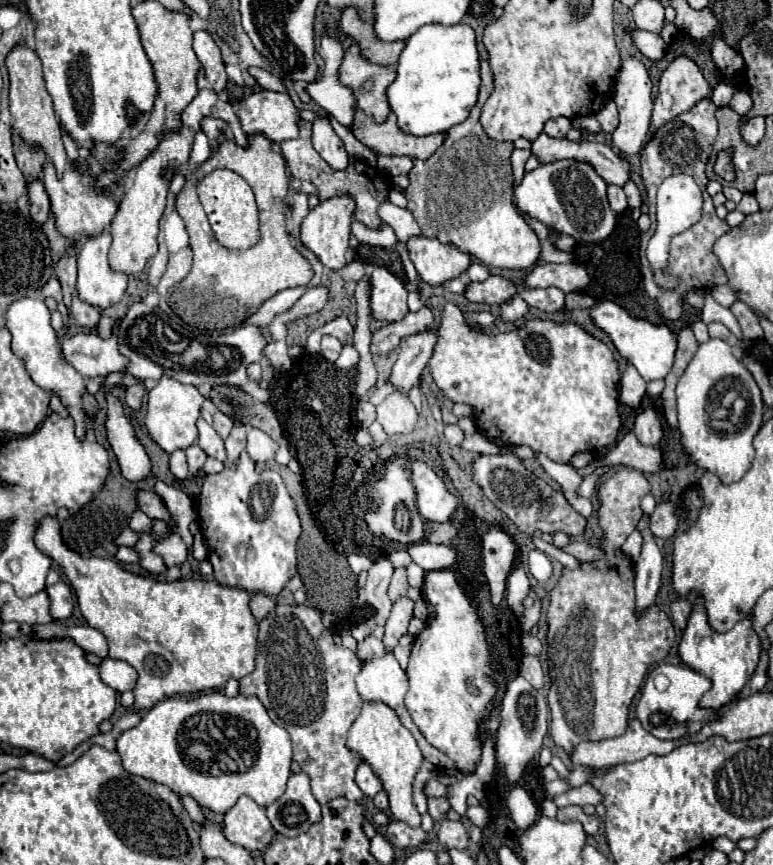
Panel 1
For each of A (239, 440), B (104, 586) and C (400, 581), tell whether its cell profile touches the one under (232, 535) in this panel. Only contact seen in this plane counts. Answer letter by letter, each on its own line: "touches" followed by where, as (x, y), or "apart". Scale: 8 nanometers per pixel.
A: touches (236, 460)
B: touches (231, 586)
C: apart

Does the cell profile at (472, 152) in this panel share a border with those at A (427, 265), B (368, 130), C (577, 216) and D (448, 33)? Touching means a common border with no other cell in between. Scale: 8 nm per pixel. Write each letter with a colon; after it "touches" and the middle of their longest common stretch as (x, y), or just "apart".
A: touches (450, 243)
B: touches (434, 152)
C: touches (514, 202)
D: touches (478, 88)

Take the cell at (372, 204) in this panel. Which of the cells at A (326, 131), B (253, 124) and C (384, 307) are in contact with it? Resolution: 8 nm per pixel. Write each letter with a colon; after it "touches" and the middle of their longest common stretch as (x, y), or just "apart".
A: touches (322, 156)
B: touches (292, 138)
C: apart

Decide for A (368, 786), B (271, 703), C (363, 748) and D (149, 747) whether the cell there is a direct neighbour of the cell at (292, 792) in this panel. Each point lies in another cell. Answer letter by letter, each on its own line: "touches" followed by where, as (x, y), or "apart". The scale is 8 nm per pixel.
A: apart
B: touches (310, 787)
C: apart
D: touches (283, 793)

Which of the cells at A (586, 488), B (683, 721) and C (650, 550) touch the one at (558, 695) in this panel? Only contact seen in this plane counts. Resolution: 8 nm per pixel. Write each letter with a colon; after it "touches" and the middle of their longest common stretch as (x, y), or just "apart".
A: touches (604, 477)
B: touches (644, 679)
C: touches (634, 596)

